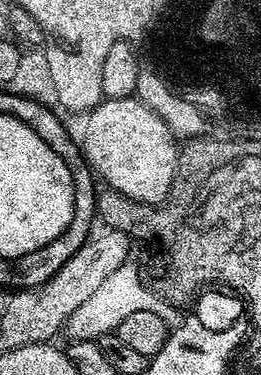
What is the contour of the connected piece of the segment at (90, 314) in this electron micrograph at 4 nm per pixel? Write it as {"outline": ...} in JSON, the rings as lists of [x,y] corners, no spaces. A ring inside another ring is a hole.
{"outline":[[[122,264],[120,270],[108,274],[108,278],[104,278],[104,283],[84,303],[76,306],[76,310],[72,310],[64,332],[65,335],[70,335],[71,341],[97,340],[99,336],[111,335],[120,326],[120,322],[128,318],[128,314],[136,314],[136,310],[150,310],[160,314],[160,318],[164,318],[168,326],[177,325],[180,320],[179,309],[175,305],[167,304],[162,297],[155,296],[142,283],[142,278],[135,267],[126,268]]]}

